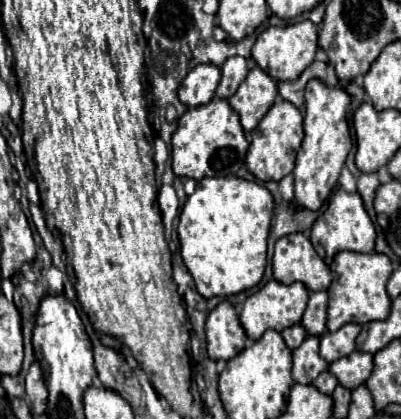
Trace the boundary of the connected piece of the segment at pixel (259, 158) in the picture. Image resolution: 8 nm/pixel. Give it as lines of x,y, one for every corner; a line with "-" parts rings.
278,99
272,109
264,115
260,125
250,133
250,147
246,155
246,167
248,171
260,179
260,181
280,181
294,169
296,153
300,149
300,143
304,139
304,129
302,129
302,113
284,99

